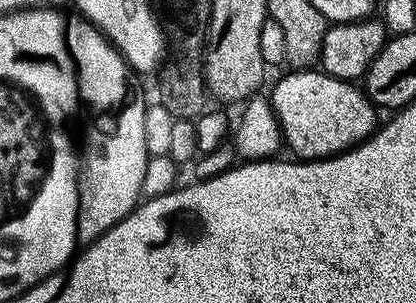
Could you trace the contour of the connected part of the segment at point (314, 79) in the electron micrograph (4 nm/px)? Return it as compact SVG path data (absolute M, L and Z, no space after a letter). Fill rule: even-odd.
M321 71L286 72L290 73L275 83L268 100L282 129L285 148L290 148L295 158L321 161L323 157L345 153L362 144L379 124L376 107L357 84L329 77Z

